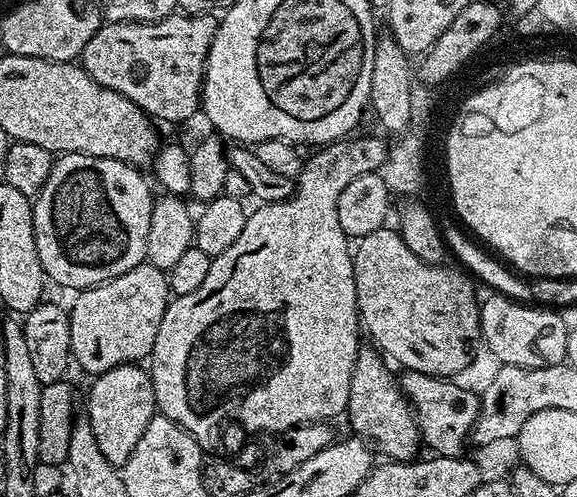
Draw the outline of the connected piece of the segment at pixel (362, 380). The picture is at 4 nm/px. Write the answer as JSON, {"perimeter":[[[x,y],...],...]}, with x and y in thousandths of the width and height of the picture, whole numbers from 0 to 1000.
{"perimeter":[[[622,702],[610,765],[603,781],[603,813],[596,827],[607,839],[607,857],[619,879],[633,885],[650,907],[655,905],[671,924],[702,930],[726,911],[728,875],[724,851],[718,847],[718,829],[711,823],[704,795],[693,783],[688,759],[676,755],[671,722],[653,702]]]}

